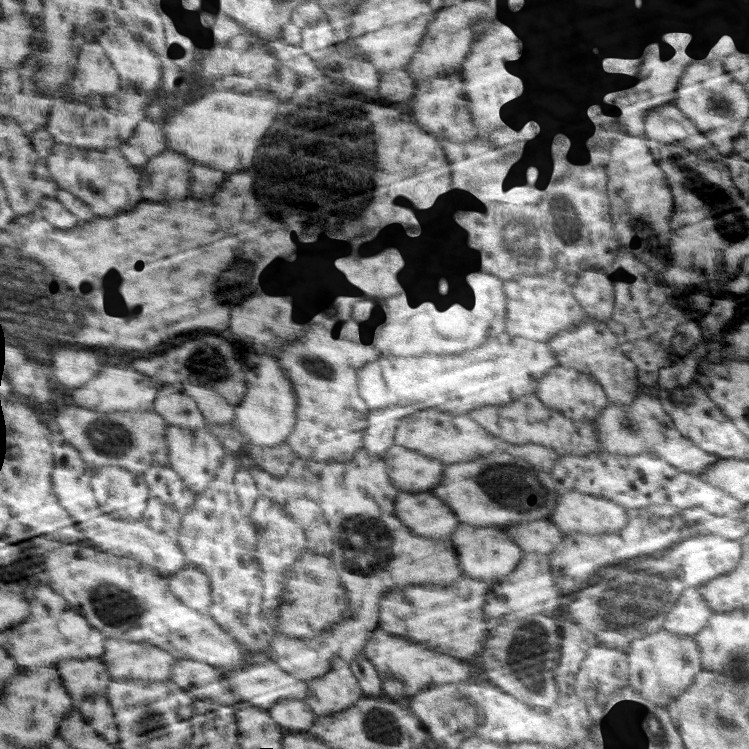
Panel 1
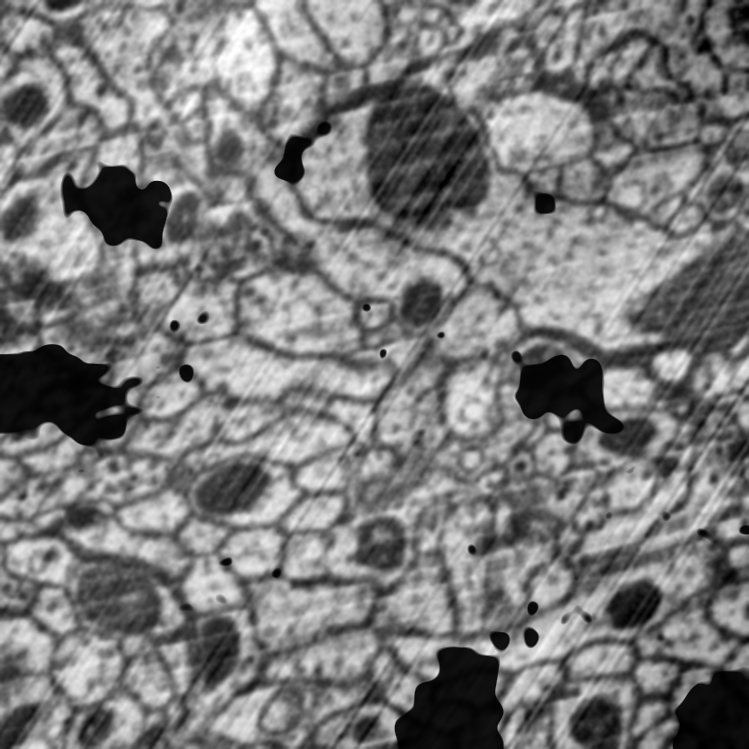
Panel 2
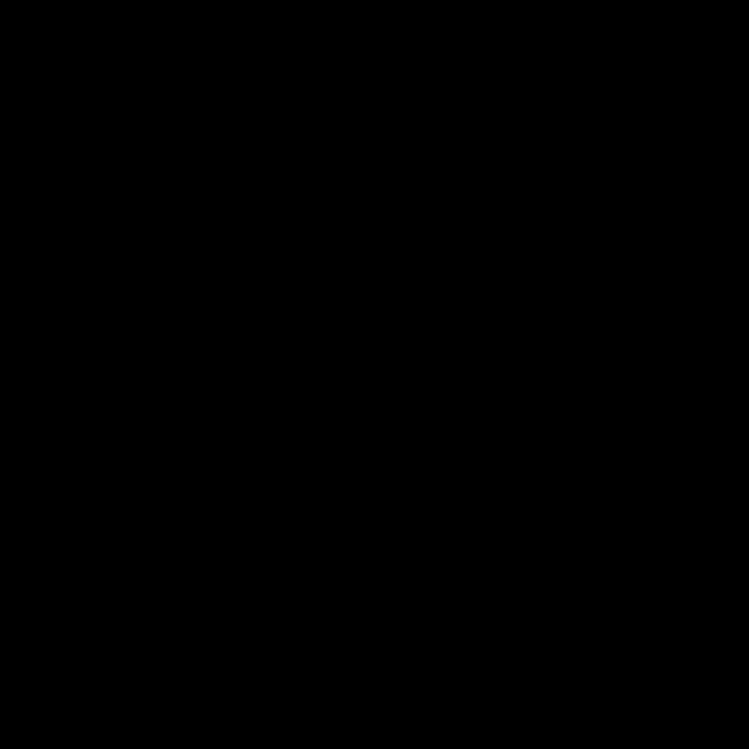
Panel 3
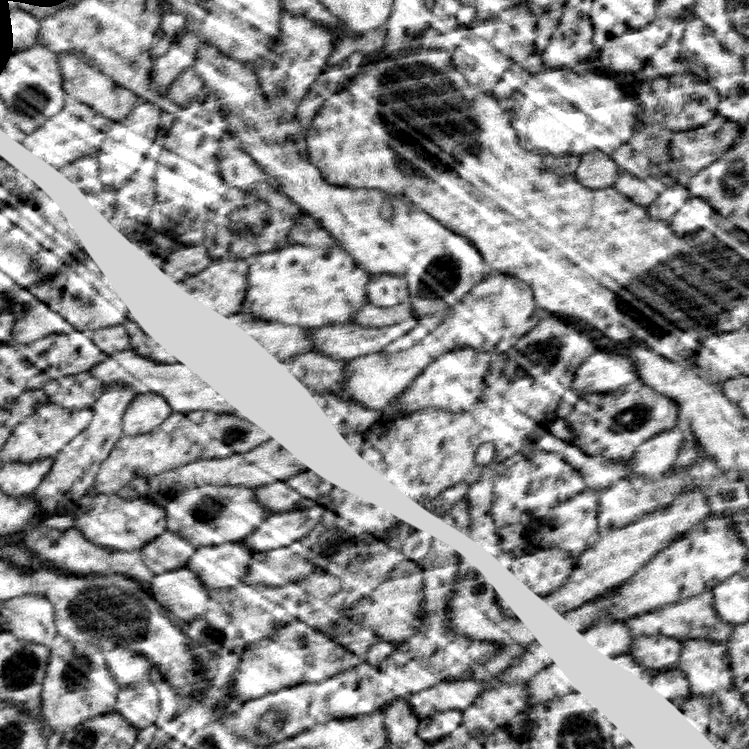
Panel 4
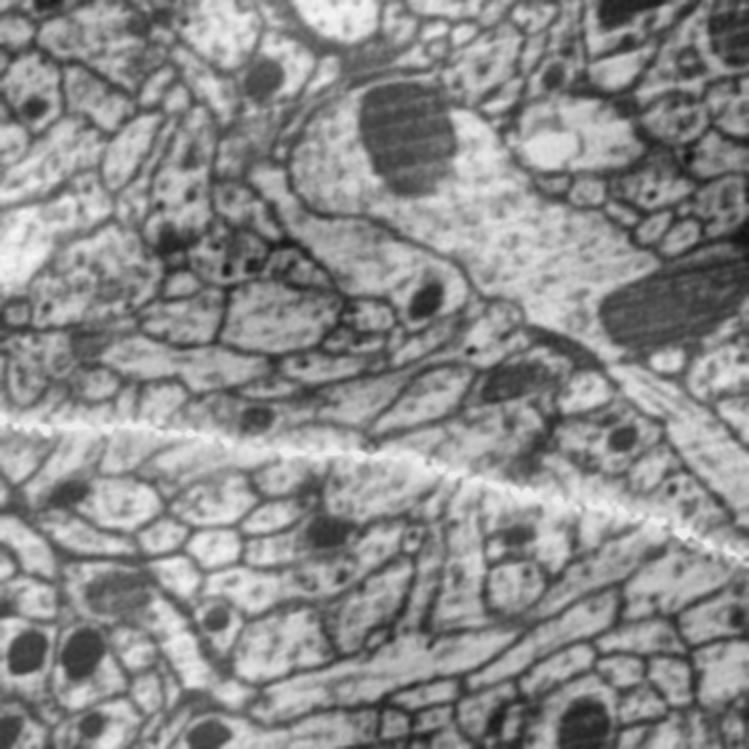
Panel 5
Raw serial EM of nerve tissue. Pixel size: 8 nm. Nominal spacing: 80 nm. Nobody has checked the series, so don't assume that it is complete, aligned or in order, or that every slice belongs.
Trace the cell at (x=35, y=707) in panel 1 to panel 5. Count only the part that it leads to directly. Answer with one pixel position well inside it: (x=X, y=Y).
(x=670, y=675)

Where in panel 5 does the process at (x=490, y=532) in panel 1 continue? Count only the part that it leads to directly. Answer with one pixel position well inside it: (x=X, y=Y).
(x=213, y=548)

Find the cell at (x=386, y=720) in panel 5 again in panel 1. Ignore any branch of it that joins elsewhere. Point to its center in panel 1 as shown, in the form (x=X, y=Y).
(x=340, y=690)

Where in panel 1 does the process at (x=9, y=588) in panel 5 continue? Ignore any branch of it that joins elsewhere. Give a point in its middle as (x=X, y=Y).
(x=691, y=614)

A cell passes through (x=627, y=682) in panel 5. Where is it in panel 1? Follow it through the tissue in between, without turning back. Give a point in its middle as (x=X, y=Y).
(x=83, y=678)

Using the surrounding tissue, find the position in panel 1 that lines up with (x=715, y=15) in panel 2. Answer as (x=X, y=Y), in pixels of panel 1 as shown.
(x=33, y=15)

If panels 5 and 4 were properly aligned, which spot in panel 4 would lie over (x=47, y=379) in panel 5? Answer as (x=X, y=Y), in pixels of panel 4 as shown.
(x=26, y=392)

